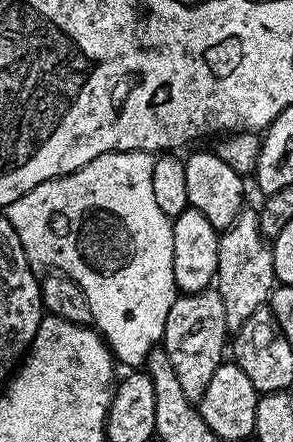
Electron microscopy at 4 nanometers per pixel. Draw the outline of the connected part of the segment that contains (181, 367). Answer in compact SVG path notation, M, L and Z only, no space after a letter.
M208 288L196 294L180 293L169 316L165 316L165 332L161 349L169 356L173 372L177 372L177 384L185 392L189 401L198 404L213 380L213 372L223 365L223 349L229 346L229 331L225 324L225 304L221 301L218 290Z

